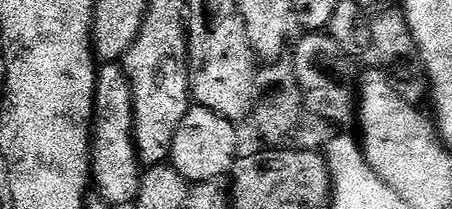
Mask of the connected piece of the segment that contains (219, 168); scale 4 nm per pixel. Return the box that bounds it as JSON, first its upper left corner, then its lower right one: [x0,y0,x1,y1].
[170,104,238,183]

